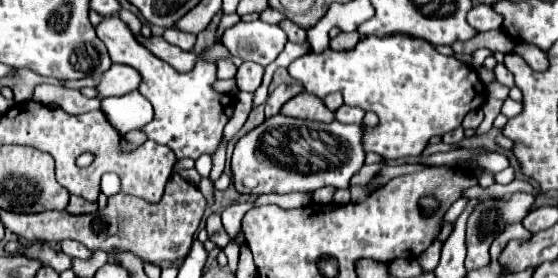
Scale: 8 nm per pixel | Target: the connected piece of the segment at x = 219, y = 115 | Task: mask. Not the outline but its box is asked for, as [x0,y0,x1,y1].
[95,16,235,160]

